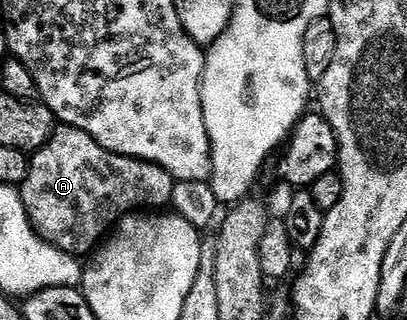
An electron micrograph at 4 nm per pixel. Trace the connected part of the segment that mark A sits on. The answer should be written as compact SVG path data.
M60 126L46 146L31 153L28 176L19 193L32 229L47 244L84 258L123 216L137 210L167 209L172 202L173 185L172 175L157 164L116 156L90 134Z

